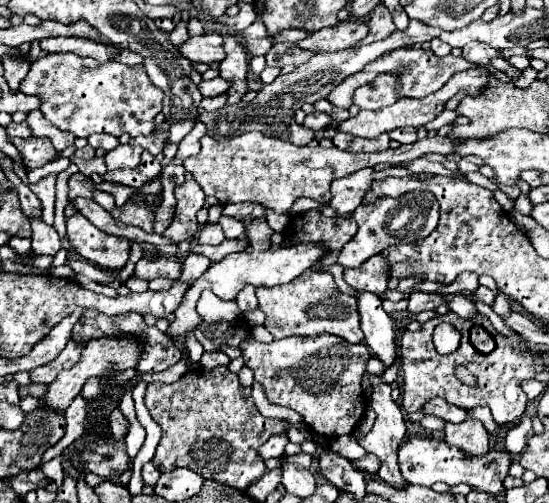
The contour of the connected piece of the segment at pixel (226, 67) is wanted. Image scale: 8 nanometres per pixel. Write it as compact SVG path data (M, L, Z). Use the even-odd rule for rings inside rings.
M225 35L225 51L227 57L221 61L219 71L223 79L233 83L231 93L227 93L227 103L233 105L239 103L241 97L247 93L247 87L243 85L243 81L247 81L247 53L245 47L239 45L237 39L231 35Z

